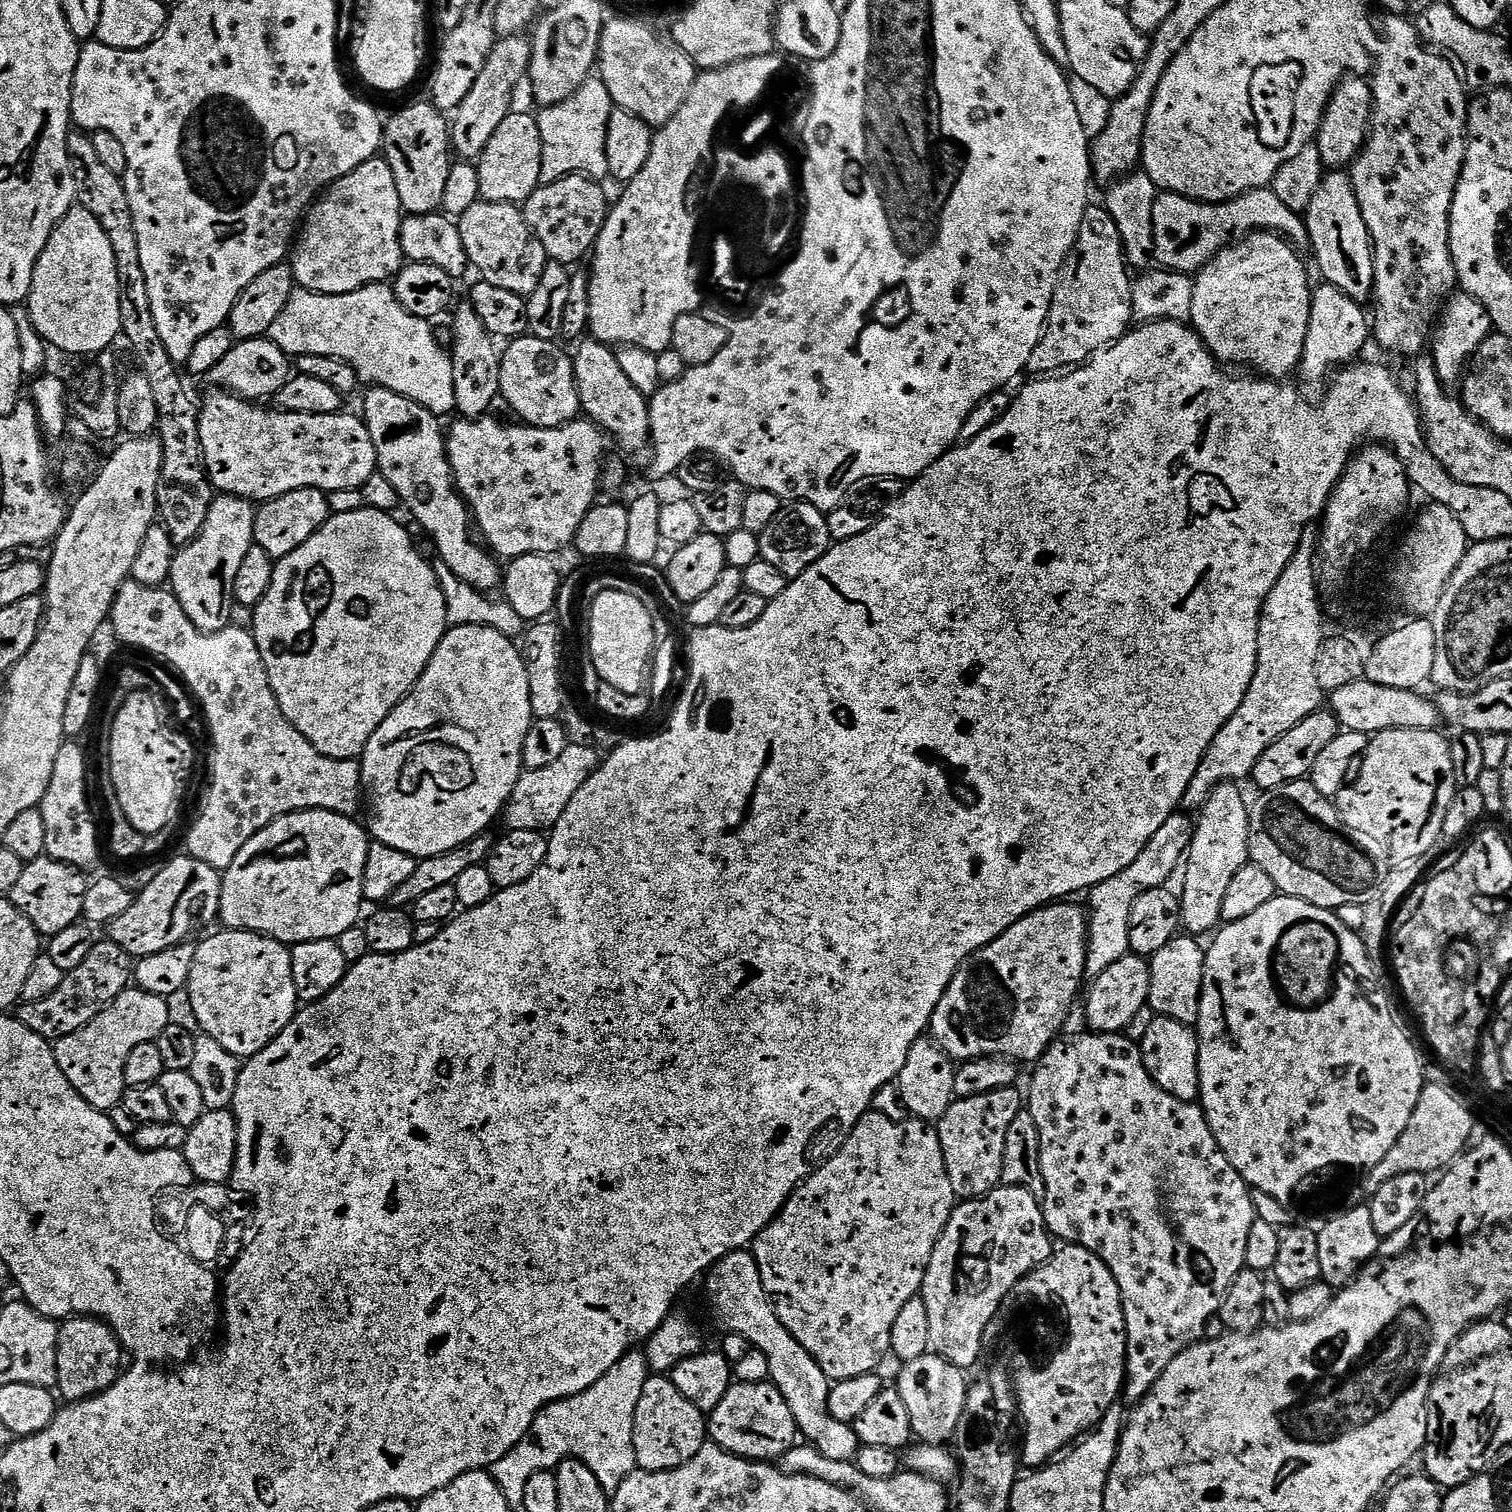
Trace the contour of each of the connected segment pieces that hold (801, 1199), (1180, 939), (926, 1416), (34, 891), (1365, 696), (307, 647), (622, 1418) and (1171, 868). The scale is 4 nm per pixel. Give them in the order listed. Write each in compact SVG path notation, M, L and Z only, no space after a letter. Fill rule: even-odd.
M870 1110L851 1129L848 1141L821 1166L805 1179L803 1184L794 1189L792 1197L784 1203L784 1209L756 1235L750 1251L758 1262L758 1270L762 1274L762 1286L771 1298L772 1305L776 1308L778 1318L794 1338L822 1366L829 1381L835 1382L846 1378L858 1378L867 1372L876 1372L879 1364L883 1362L884 1355L889 1355L892 1346L892 1331L894 1321L902 1306L920 1295L920 1287L924 1284L926 1266L934 1254L934 1246L938 1238L946 1230L952 1217L952 1210L958 1201L954 1194L954 1186L950 1186L950 1178L946 1174L946 1162L942 1158L939 1131L931 1123L907 1118L908 1120L891 1120L877 1110Z
M1177 934L1158 954L1150 957L1150 994L1147 1007L1153 1008L1156 1016L1174 1018L1174 1022L1182 1022L1195 1026L1200 1013L1202 998L1202 982L1204 981L1205 949L1200 948L1201 941L1191 934Z
M935 1354L909 1360L901 1368L904 1369L900 1372L898 1391L910 1413L913 1437L926 1444L947 1445L955 1437L958 1422L970 1403L968 1384L964 1381L965 1369L956 1368Z
M45 854L25 863L22 875L10 893L10 899L15 908L30 918L41 937L51 938L58 934L58 930L66 930L66 926L77 923L83 917L82 902L89 886L89 881L84 880L84 876L81 869L71 868L69 864L53 860Z
M1366 679L1341 686L1334 690L1326 700L1327 707L1335 714L1341 729L1345 732L1357 732L1373 737L1377 732L1386 730L1436 730L1441 727L1440 711L1433 699L1427 700L1424 692L1410 689L1395 689L1389 686L1375 685Z
M359 506L353 512L340 512L329 515L324 525L318 529L310 538L310 542L302 542L302 546L298 546L298 550L294 550L290 554L286 554L281 560L275 561L272 569L272 577L270 578L270 590L266 590L266 594L262 598L262 602L257 604L251 613L252 624L250 623L250 631L256 638L256 645L262 654L262 662L266 666L266 674L270 678L270 686L274 690L274 694L278 698L278 706L282 710L282 714L294 726L294 730L298 730L298 734L302 734L302 738L306 738L306 742L310 742L310 746L314 746L314 750L318 750L318 754L322 754L326 758L334 758L335 760L355 760L364 755L366 750L366 742L370 742L370 738L374 734L374 730L378 730L378 726L382 726L382 722L386 722L386 718L391 712L401 704L404 699L412 693L412 687L418 682L418 678L426 670L426 666L430 662L430 658L434 654L434 650L438 650L438 642L442 642L442 638L449 630L448 615L446 614L446 598L442 594L442 586L438 582L438 578L434 574L431 563L422 553L416 549L416 544L412 541L412 536L395 520L395 515L387 512L380 512L377 508L369 508L367 506Z
M640 1350L626 1352L617 1364L610 1366L605 1376L594 1382L594 1386L577 1396L555 1400L542 1409L534 1421L537 1444L532 1438L520 1440L490 1469L509 1506L513 1510L521 1507L526 1478L530 1478L530 1474L538 1469L555 1470L569 1454L594 1470L594 1478L602 1482L602 1490L615 1494L624 1479L637 1471L634 1410L638 1406L638 1398L642 1398L642 1386L649 1375L647 1355Z
M1177 810L1166 822L1162 822L1162 827L1150 842L1122 870L1122 874L1114 874L1114 878L1106 878L1106 882L1098 882L1087 893L1086 911L1088 914L1088 953L1086 954L1085 977L1095 978L1110 970L1114 962L1118 962L1122 957L1130 952L1130 910L1134 910L1134 902L1146 894L1146 890L1165 887L1169 883L1168 879L1172 875L1181 871L1188 855L1188 848L1192 844L1192 839L1196 833L1196 826L1191 815Z

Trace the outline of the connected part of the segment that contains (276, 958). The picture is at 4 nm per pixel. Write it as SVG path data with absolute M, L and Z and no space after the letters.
M219 931L196 944L187 984L194 1013L197 1014L201 1033L214 1038L214 1042L230 1050L230 1054L241 1058L257 1056L296 1017L298 1001L294 974L290 970L292 954L280 941L273 940L271 936L261 936L259 932Z

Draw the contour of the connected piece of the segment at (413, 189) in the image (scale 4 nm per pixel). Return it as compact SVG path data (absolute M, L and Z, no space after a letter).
M431 102L412 104L401 112L393 114L382 128L382 156L388 161L398 186L398 198L401 209L414 216L426 216L435 213L442 205L442 194L446 190L446 178L450 167L450 124L445 113Z

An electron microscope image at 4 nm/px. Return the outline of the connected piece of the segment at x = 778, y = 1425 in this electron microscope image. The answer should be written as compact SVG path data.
M771 1382L733 1383L722 1402L718 1402L718 1406L707 1417L706 1427L711 1443L736 1456L757 1462L772 1462L783 1457L798 1440L794 1414L790 1414L786 1398Z

